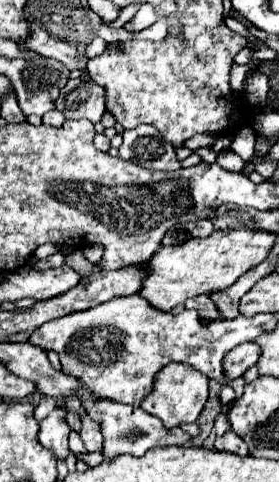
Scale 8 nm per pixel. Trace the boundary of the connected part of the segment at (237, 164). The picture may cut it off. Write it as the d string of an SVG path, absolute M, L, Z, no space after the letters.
M231 149L221 151L221 153L217 155L217 163L219 163L223 169L227 169L227 171L243 171L243 167L245 167L245 161L243 161L235 151L231 151Z

